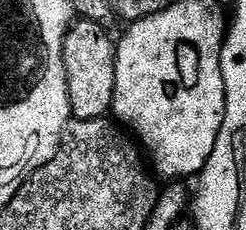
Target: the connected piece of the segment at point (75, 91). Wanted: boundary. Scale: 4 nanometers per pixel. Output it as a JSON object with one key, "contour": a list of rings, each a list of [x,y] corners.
{"contour":[[[78,19],[63,42],[69,110],[74,120],[100,120],[110,115],[115,98],[117,44],[108,36],[106,25]]]}

